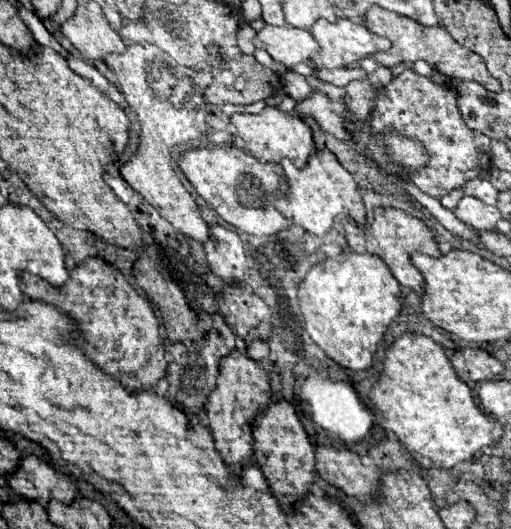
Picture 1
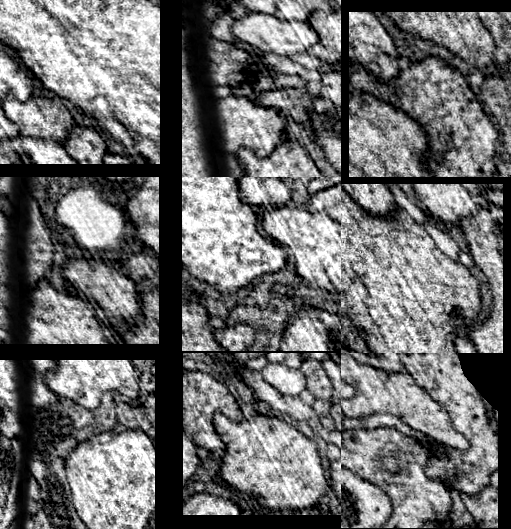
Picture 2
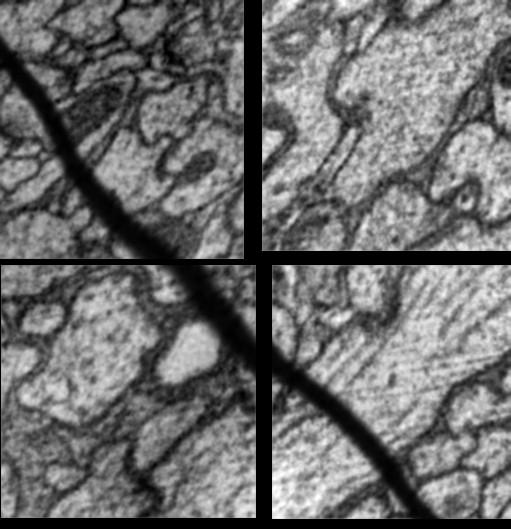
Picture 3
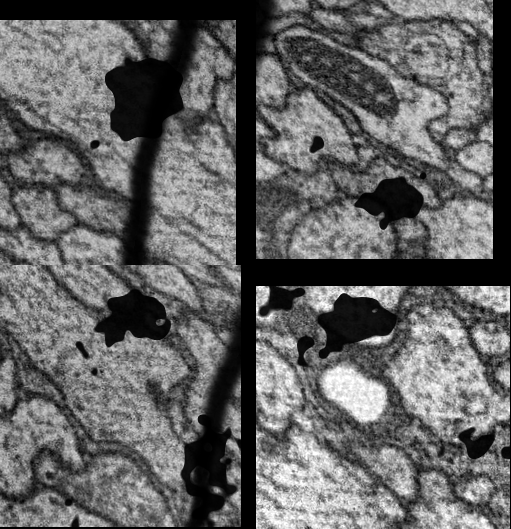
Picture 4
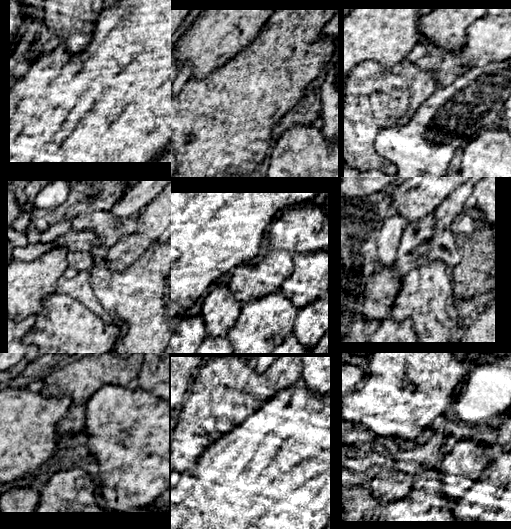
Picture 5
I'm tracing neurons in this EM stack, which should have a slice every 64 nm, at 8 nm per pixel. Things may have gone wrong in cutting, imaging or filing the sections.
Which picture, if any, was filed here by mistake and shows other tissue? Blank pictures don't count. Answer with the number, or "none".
none

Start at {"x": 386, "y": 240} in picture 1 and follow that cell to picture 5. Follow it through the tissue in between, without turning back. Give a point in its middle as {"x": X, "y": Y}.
{"x": 82, "y": 379}

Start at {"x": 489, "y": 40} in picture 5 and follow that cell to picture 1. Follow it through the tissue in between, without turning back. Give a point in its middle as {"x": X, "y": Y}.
{"x": 290, "y": 46}

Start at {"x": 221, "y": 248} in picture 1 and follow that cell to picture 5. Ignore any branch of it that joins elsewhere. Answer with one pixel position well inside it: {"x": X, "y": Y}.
{"x": 389, "y": 236}

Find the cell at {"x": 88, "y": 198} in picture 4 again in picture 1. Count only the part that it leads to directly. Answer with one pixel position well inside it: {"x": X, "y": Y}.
{"x": 84, "y": 518}

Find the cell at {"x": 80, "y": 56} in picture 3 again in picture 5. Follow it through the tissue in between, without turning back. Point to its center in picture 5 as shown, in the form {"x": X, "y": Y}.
{"x": 430, "y": 63}

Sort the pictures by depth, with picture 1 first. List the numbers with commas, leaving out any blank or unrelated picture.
1, 2, 3, 4, 5

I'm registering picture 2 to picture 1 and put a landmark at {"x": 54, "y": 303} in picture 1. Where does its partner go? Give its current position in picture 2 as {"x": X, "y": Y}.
{"x": 385, "y": 105}

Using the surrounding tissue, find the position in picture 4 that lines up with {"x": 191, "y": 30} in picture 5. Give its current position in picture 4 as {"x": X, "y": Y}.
{"x": 147, "y": 289}

